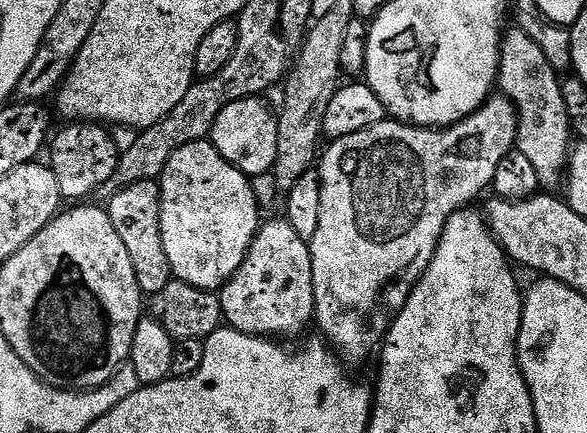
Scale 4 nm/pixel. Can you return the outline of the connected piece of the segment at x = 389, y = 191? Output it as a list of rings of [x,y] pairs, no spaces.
[[[485,104],[461,122],[443,128],[385,120],[367,126],[362,132],[335,139],[325,154],[323,151],[318,162],[322,209],[318,232],[314,232],[310,243],[316,305],[314,322],[332,337],[331,345],[337,351],[345,350],[352,358],[363,356],[368,346],[363,334],[364,317],[375,308],[376,297],[419,258],[424,264],[432,259],[450,216],[471,207],[472,201],[491,187],[502,156],[515,147],[516,127],[515,121],[496,122],[495,108]]]

